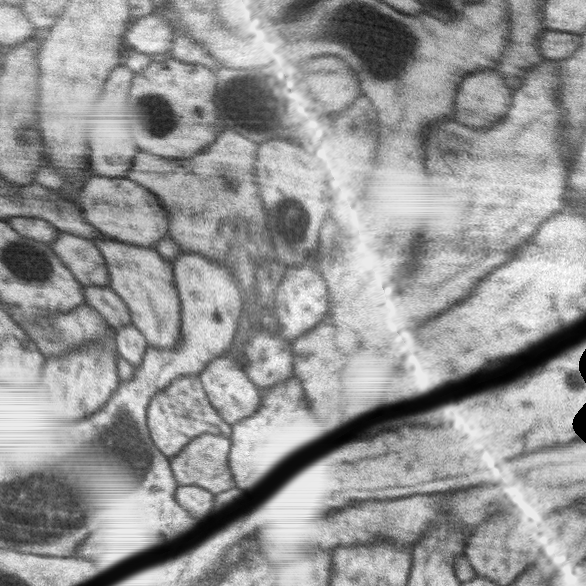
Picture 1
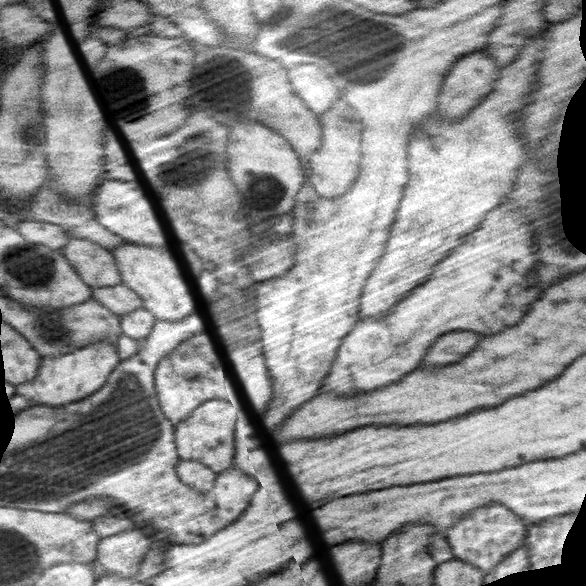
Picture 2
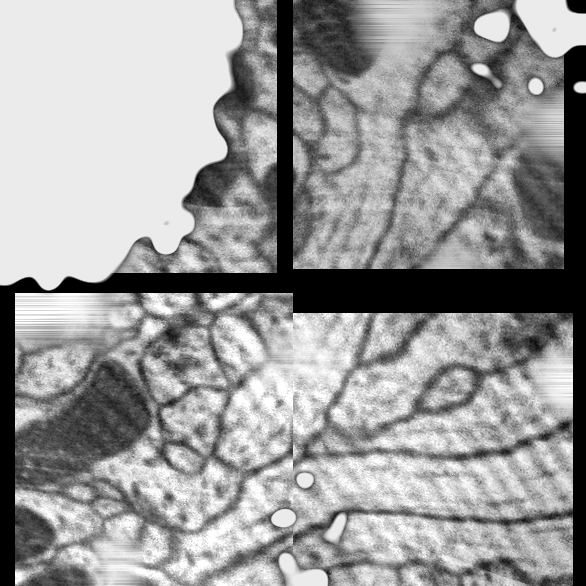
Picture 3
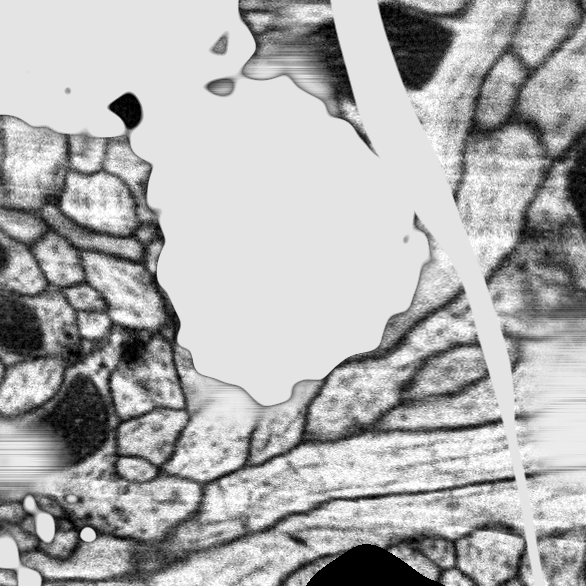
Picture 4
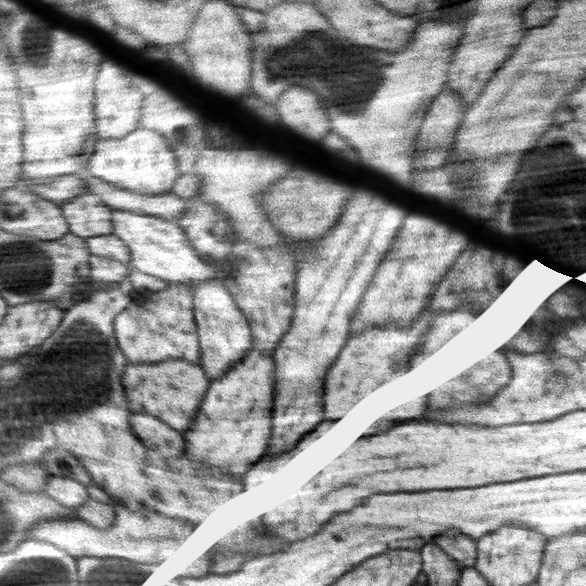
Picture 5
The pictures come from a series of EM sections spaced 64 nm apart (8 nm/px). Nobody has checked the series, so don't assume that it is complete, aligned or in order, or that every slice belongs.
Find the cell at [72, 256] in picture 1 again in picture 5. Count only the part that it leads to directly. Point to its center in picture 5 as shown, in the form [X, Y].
[91, 218]

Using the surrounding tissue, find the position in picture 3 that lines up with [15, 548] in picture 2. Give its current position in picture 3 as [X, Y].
[29, 525]

